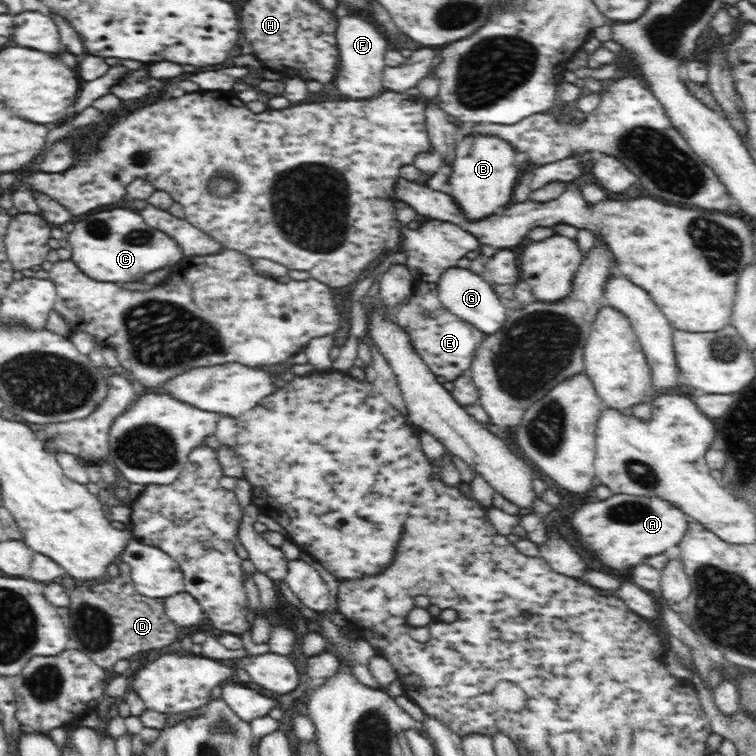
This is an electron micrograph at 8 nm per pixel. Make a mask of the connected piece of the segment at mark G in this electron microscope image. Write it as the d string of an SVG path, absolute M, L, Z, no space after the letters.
M450 268L437 283L437 295L442 304L462 320L473 324L486 334L498 332L506 322L506 311L498 295L490 287L490 283L484 281L482 276L476 275L471 270L462 268Z

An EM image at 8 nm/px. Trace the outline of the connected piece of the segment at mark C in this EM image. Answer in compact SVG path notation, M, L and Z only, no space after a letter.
M116 208L110 212L96 212L80 216L67 237L71 260L89 278L101 282L134 282L146 274L165 266L176 266L184 257L177 241L161 229L150 227L140 214Z

